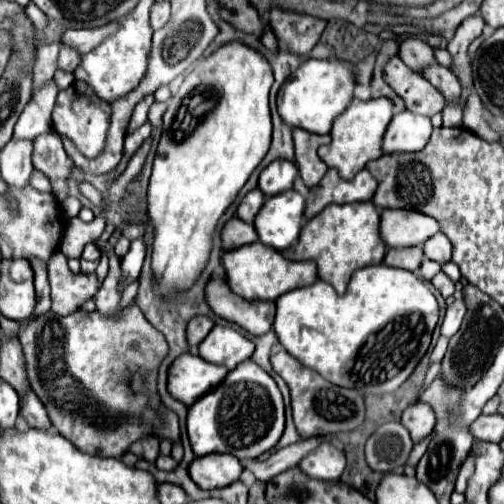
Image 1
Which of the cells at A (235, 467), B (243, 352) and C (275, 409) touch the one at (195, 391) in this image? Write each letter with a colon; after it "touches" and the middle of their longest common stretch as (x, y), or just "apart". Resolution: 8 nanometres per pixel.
A: apart
B: touches (213, 362)
C: touches (209, 391)

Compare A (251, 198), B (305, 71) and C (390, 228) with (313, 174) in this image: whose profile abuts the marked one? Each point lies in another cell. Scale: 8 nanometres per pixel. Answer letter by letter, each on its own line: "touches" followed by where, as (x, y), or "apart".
A: apart
B: touches (311, 132)
C: apart

